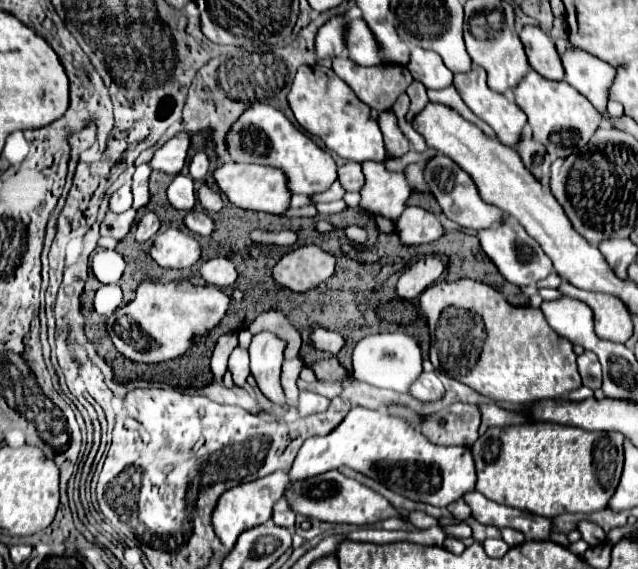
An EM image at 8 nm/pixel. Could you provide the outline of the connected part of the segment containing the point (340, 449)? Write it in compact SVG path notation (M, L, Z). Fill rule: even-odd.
M352 409L346 419L326 437L310 437L298 451L290 469L292 481L304 481L324 471L348 465L360 473L384 483L388 489L434 507L446 507L464 493L476 489L476 471L468 447L432 445L416 427L394 417L370 409Z

